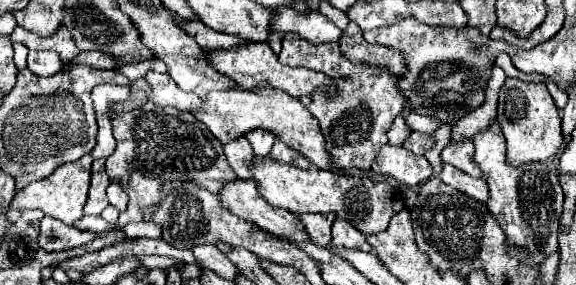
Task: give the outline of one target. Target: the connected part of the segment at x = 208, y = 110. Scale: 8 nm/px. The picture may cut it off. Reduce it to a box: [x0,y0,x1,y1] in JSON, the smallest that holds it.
[195,88,333,170]

